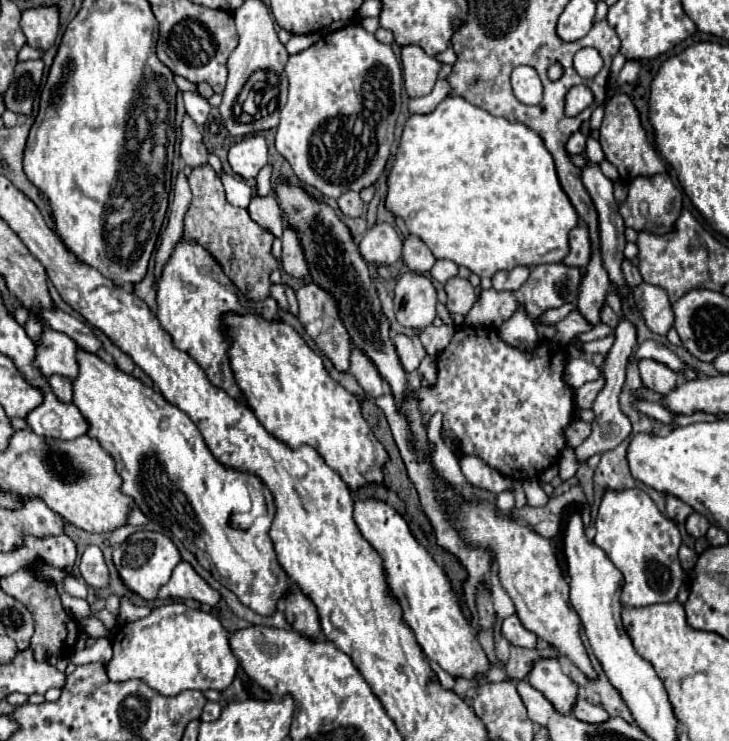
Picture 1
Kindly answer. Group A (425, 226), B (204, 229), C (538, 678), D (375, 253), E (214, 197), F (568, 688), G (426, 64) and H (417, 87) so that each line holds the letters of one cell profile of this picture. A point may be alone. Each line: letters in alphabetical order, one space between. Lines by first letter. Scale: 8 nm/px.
A
B E
C F
D
G H

